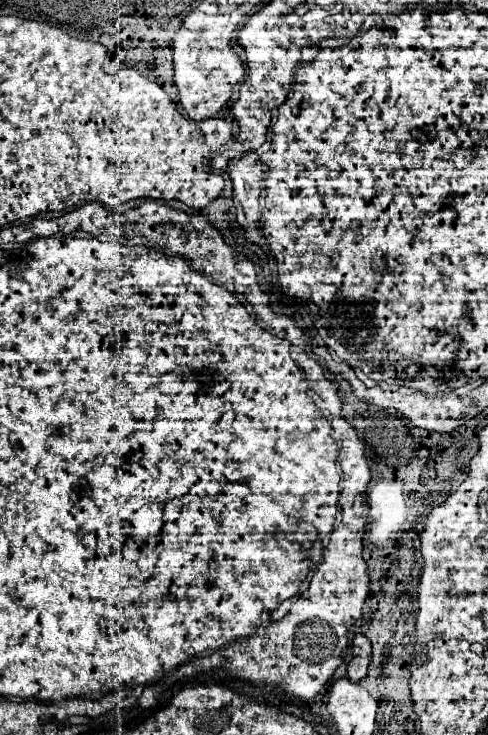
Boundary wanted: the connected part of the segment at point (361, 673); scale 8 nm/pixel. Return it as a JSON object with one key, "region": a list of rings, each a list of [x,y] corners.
{"region":[[[355,635],[353,639],[353,659],[349,663],[347,675],[351,681],[361,681],[367,677],[367,669],[371,663],[371,641],[365,635]]]}

